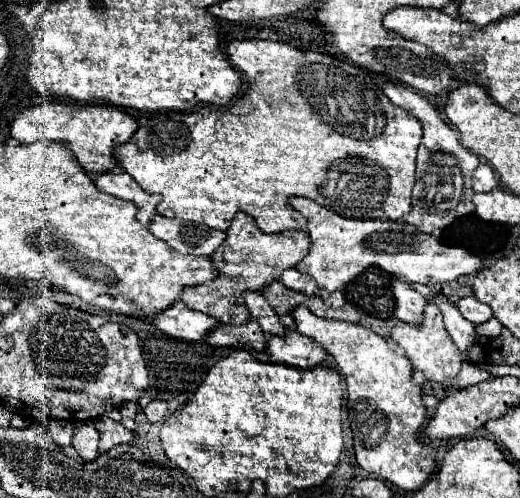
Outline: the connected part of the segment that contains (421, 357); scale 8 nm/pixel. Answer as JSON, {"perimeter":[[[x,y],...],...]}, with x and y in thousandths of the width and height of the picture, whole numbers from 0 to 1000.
{"perimeter":[[[833,608],[817,612],[817,645],[806,657],[783,653],[783,649],[763,649],[752,665],[752,677],[767,693],[767,701],[783,713],[783,721],[794,729],[798,741],[806,741],[825,769],[844,769],[856,761],[867,761],[883,749],[890,717],[883,701],[875,701],[875,689],[867,685],[856,653],[852,653],[852,633],[844,629],[844,616]]]}

